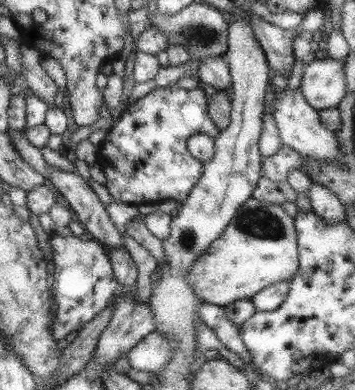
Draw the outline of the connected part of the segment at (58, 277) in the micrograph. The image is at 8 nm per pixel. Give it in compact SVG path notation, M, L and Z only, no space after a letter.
M59 231L51 235L50 245L55 271L51 289L57 309L52 327L53 336L59 340L72 331L79 333L111 304L115 291L123 286L114 275L108 248L98 240L83 241L67 231Z

